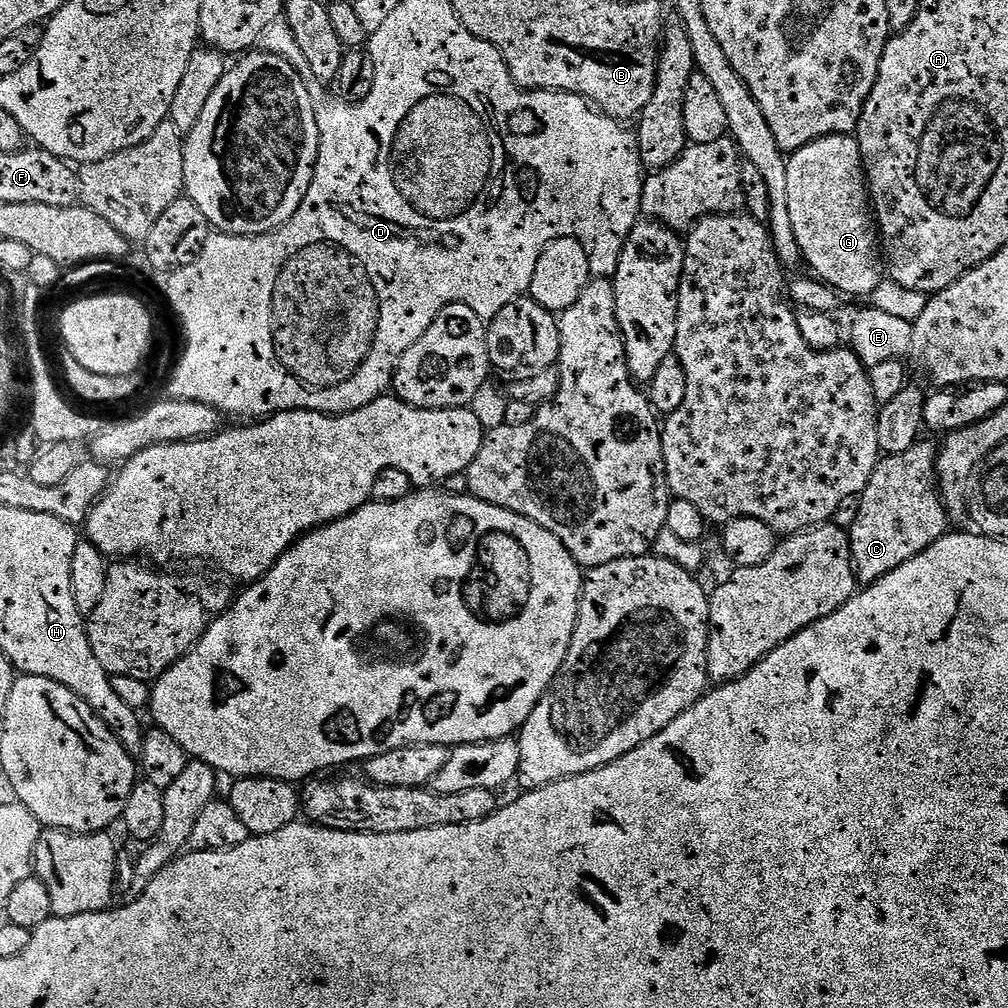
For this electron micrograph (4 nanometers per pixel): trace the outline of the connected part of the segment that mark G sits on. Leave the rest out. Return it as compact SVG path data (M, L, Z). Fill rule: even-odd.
M855 135L823 136L821 140L810 142L791 153L786 179L786 190L790 194L790 222L794 222L794 235L798 238L803 263L808 263L819 279L845 297L871 297L882 279L882 245L878 239L868 181L864 178L864 163Z

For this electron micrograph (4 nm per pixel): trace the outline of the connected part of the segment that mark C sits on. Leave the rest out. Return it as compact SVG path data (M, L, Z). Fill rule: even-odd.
M921 439L902 454L885 455L858 497L860 505L848 532L852 566L861 585L881 580L910 558L922 554L949 531L950 513L940 499L936 474L937 445Z

